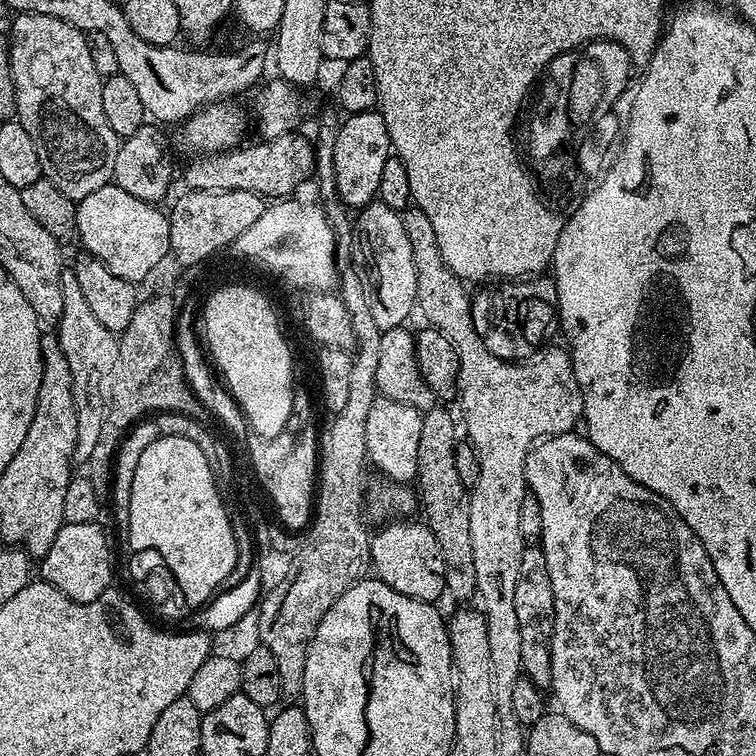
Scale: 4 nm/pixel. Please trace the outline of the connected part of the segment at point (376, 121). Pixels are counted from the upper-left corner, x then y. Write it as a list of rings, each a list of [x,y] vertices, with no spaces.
[[[379,111],[353,112],[348,121],[336,130],[334,142],[334,182],[336,194],[344,207],[349,210],[365,208],[379,197],[379,182],[386,160],[392,152],[392,143],[386,130],[386,122]]]

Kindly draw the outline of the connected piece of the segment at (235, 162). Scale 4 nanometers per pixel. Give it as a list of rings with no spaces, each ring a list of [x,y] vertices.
[[[289,134],[265,139],[249,148],[237,146],[229,151],[210,152],[197,155],[184,168],[184,188],[201,192],[222,190],[250,190],[265,198],[288,198],[304,179],[314,172],[316,154],[311,139]]]

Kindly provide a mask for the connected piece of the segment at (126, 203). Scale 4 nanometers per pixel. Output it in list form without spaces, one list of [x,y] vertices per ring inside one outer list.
[[[109,182],[94,190],[94,194],[86,194],[76,205],[76,236],[87,255],[98,258],[110,274],[118,274],[126,282],[139,285],[154,270],[162,258],[170,255],[170,226],[168,217],[154,204],[142,202],[142,198],[134,198],[134,194],[126,194],[115,182]]]

